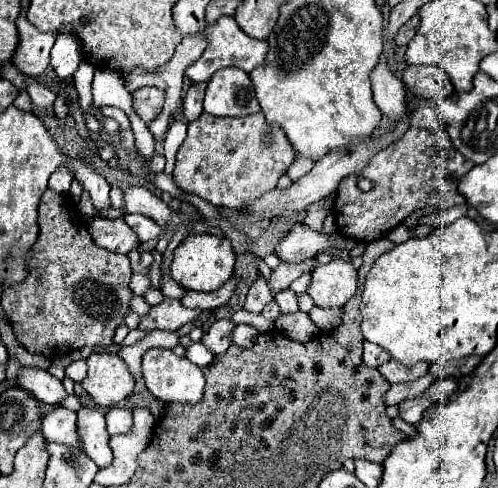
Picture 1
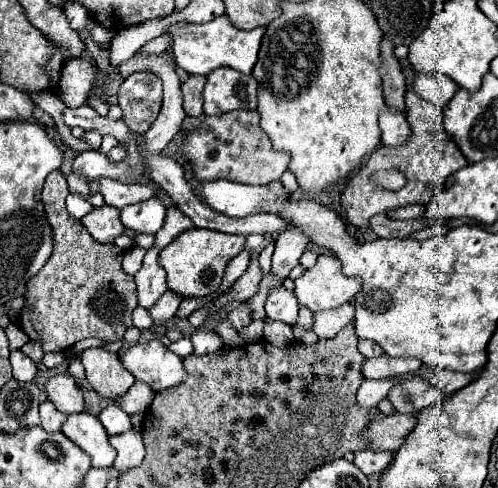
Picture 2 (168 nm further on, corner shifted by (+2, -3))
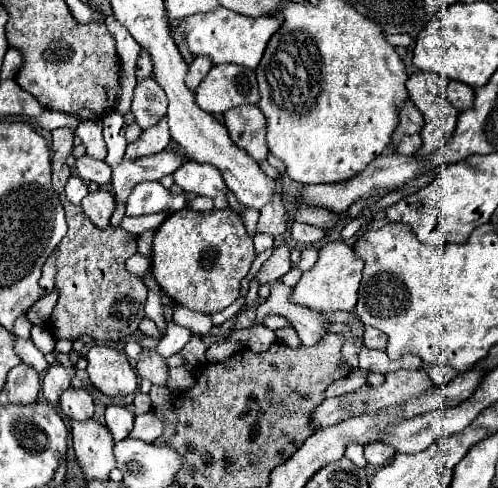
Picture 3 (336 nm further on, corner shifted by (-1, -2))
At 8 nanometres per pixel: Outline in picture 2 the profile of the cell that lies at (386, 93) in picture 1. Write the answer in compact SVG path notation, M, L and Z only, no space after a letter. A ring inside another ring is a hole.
M386 105L386 109L380 111L380 129L382 129L382 145L398 147L406 143L406 139L410 137L410 125L406 121L406 115L390 105Z

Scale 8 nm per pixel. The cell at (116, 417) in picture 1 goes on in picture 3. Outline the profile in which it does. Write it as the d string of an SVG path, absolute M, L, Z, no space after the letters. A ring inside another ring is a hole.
M111 404L105 410L105 426L109 428L113 440L119 442L121 438L127 438L133 430L133 414L127 412L123 406Z

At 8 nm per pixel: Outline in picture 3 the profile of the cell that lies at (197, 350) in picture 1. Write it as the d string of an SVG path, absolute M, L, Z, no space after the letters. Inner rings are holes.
M167 322L167 330L165 330L165 336L159 340L157 344L157 352L163 356L163 358L169 358L173 354L177 354L191 338L191 332L187 328L181 328L177 326L175 322Z

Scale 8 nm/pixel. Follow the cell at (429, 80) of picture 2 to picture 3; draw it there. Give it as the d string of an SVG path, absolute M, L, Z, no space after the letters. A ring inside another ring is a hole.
M449 80L447 84L447 96L451 100L451 104L457 108L457 110L469 110L473 106L473 100L475 100L475 94L473 94L473 88L463 84L463 82L455 82L455 80Z

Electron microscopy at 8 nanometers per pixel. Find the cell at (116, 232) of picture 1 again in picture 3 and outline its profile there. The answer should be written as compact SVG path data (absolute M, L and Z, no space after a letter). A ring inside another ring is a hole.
M97 190L97 192L89 192L81 200L81 206L83 206L83 212L91 218L91 222L95 222L95 226L107 228L115 208L115 198L107 190Z

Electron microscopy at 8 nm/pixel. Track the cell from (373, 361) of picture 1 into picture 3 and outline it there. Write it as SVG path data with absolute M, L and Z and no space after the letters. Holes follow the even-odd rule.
M365 326L363 340L365 340L365 346L367 346L367 348L385 350L385 346L387 346L387 336L385 336L383 332L379 332L377 328L373 328L373 326Z

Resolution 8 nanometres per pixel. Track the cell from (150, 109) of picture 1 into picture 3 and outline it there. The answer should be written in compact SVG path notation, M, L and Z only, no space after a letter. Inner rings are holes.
M141 80L133 94L131 110L135 114L135 122L147 130L155 126L167 114L167 96L165 90L155 80Z

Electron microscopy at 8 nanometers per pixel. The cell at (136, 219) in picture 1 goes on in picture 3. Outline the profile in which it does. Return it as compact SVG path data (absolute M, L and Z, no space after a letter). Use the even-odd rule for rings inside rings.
M141 182L127 198L127 216L145 216L155 212L177 212L185 208L185 198L171 198L169 190L159 182Z

